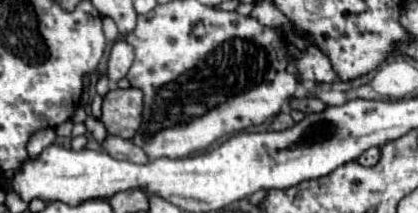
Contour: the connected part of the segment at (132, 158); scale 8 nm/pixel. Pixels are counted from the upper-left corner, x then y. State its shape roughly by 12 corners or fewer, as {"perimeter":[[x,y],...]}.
{"perimeter":[[108,134],[100,146],[112,158],[148,162],[144,150]]}

